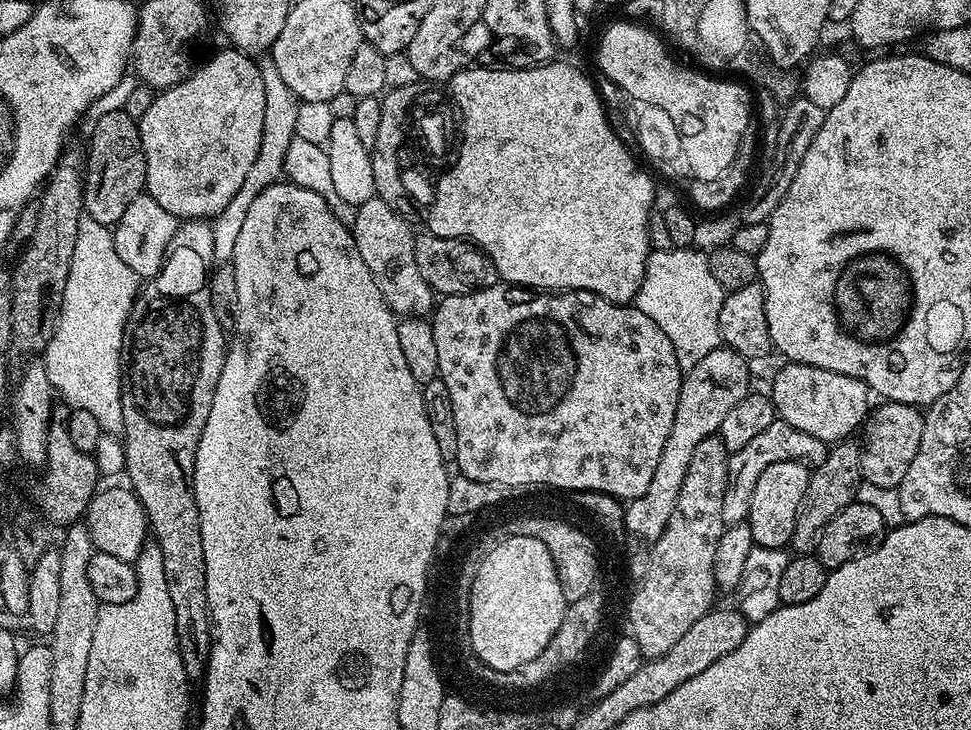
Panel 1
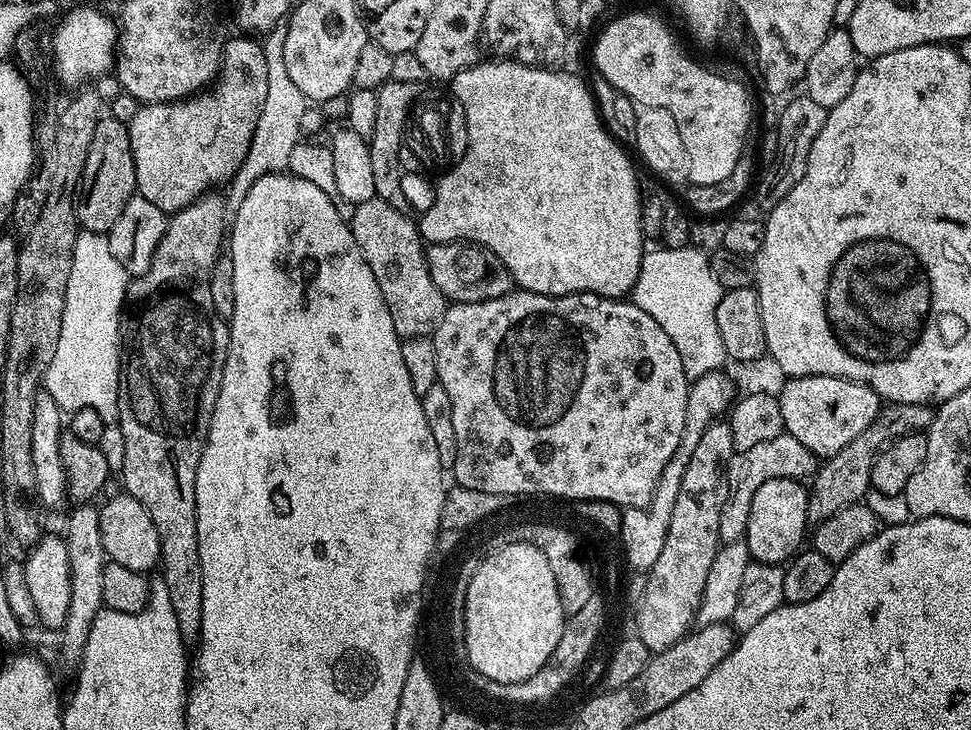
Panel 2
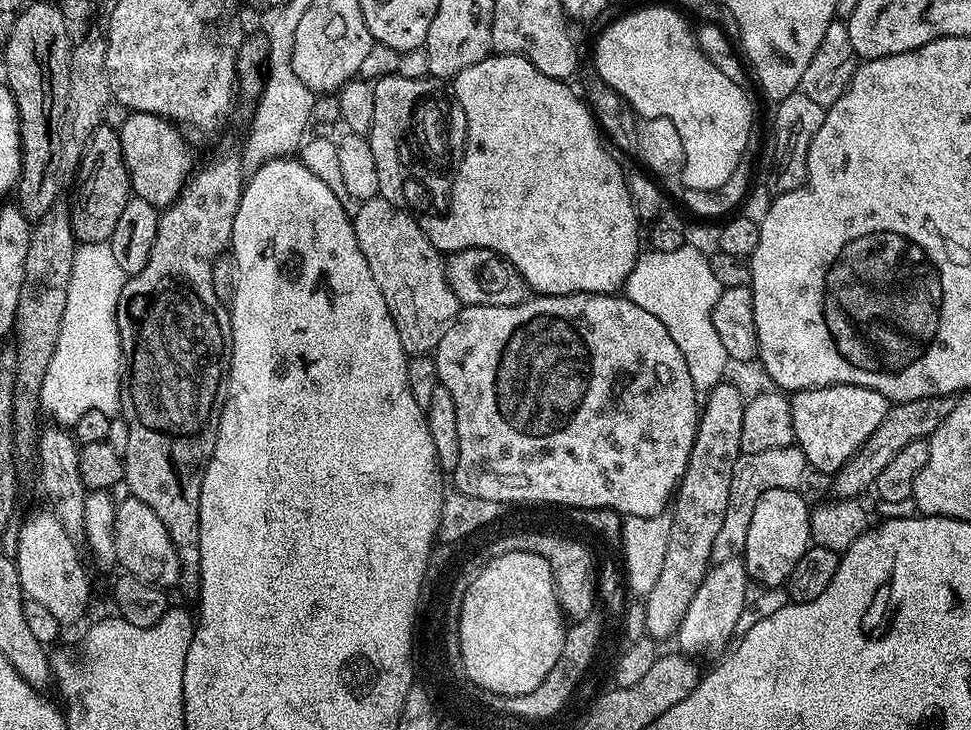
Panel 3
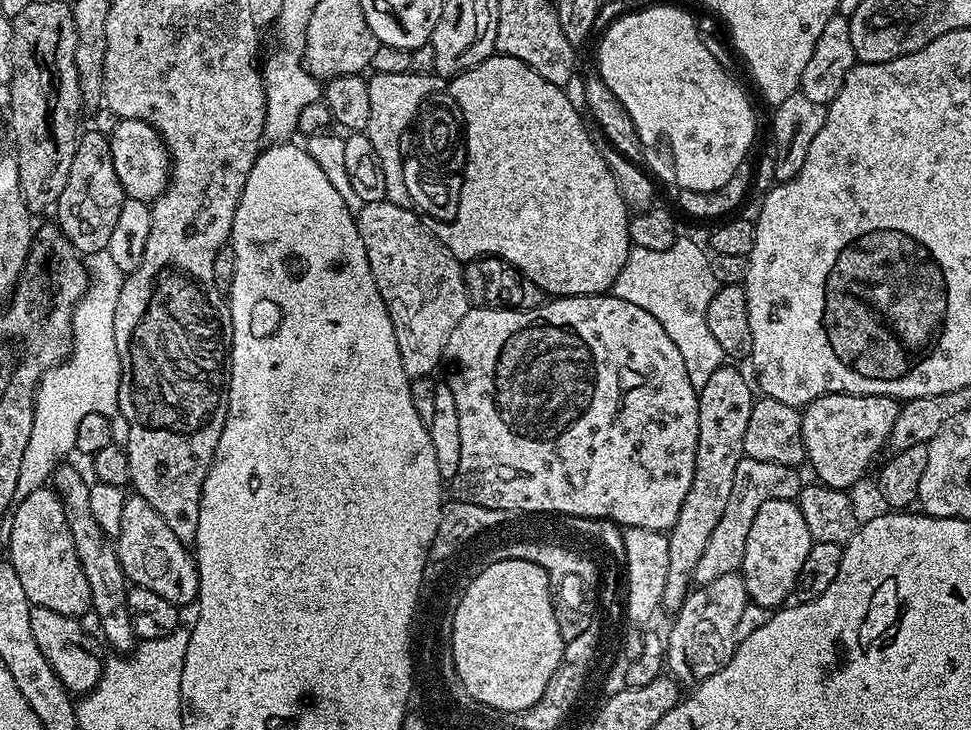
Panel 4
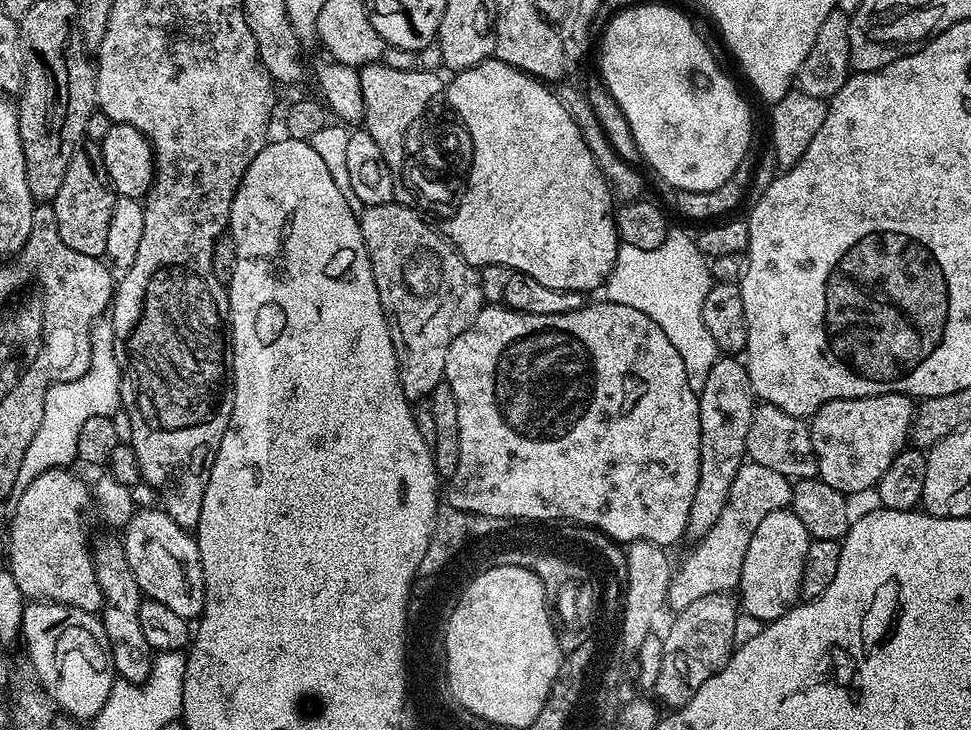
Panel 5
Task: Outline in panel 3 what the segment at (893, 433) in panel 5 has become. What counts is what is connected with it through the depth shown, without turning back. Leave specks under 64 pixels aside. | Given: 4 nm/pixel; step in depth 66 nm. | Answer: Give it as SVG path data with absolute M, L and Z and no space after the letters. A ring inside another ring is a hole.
M835 384L811 388L791 397L794 418L794 444L808 460L809 469L834 474L848 459L859 452L870 434L882 426L890 402L878 390L853 384Z

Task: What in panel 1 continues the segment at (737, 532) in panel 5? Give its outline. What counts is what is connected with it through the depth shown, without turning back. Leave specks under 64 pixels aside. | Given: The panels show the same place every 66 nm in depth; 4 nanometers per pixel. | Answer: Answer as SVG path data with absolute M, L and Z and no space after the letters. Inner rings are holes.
M778 418L773 424L766 426L766 430L762 430L762 434L758 434L747 446L742 446L742 450L729 455L726 494L722 494L722 518L725 525L747 521L750 497L754 494L754 485L758 483L762 470L774 466L774 462L790 462L791 460L806 464L809 469L813 469L822 462L826 462L828 449L829 445L823 444L818 438L810 438L810 434L802 434L802 430L790 426L785 420Z

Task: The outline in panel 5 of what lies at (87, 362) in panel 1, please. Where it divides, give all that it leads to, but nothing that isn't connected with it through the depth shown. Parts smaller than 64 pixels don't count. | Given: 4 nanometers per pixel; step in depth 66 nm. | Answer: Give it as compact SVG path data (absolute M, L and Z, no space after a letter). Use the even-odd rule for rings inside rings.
M104 318L98 319L92 325L92 357L86 374L77 380L52 384L46 390L42 422L38 426L38 434L34 434L30 446L26 446L24 451L22 467L18 469L18 478L14 482L13 497L21 496L38 474L46 474L46 470L51 468L68 468L71 460L77 459L78 430L86 418L111 416L121 407L120 367L114 358L113 346L111 323Z

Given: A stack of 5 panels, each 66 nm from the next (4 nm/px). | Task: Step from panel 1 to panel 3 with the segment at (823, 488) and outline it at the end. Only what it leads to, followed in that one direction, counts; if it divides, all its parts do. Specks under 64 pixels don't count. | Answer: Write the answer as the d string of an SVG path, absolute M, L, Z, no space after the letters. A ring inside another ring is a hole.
M931 396L930 398L918 398L917 400L901 400L889 407L886 418L882 418L882 426L870 434L870 438L860 447L855 456L848 459L831 477L832 496L838 500L850 500L859 497L859 492L864 492L875 485L878 474L886 470L890 458L901 452L910 442L927 440L946 422L954 403L952 396Z

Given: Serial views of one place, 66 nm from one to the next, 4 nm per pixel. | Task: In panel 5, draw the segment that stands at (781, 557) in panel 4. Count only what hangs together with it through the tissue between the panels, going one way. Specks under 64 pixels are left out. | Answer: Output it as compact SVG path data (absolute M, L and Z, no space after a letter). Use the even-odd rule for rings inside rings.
M779 508L762 518L758 530L754 530L754 538L750 538L750 550L746 550L738 585L738 604L747 615L771 622L796 607L801 599L802 566L806 566L809 543L806 526L788 508Z

